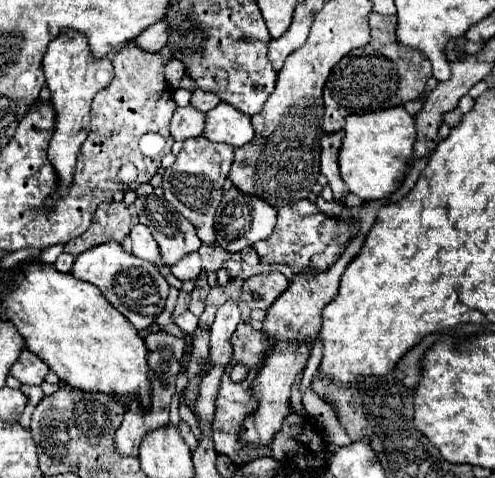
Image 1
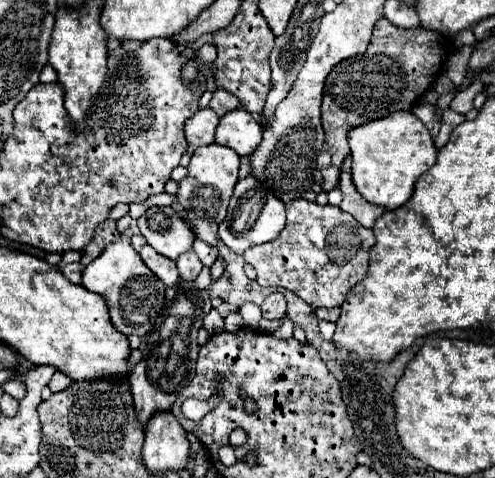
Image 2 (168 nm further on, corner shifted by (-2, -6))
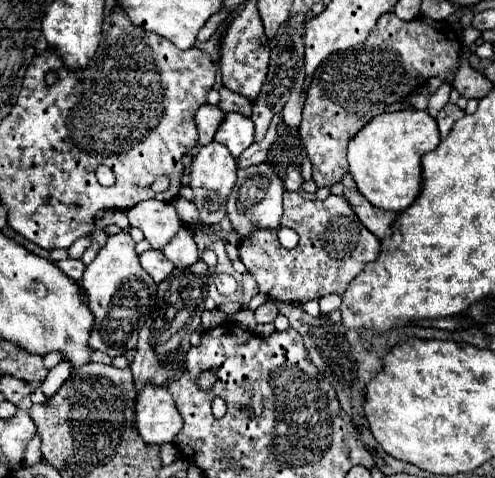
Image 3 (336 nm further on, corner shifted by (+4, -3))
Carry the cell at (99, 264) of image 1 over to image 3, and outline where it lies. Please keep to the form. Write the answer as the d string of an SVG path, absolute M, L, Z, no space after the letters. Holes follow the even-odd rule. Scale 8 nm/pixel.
M128 232L110 236L94 262L86 266L80 280L80 286L88 296L88 306L96 318L88 344L90 348L102 350L110 356L118 356L136 346L138 330L150 316L152 304L156 304L156 282L140 266L134 244L136 242Z

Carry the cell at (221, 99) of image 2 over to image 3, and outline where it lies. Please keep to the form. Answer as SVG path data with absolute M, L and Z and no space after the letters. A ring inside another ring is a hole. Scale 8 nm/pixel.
M220 88L220 102L218 102L218 108L222 112L240 112L240 114L246 114L250 116L252 114L252 102L246 100L244 96L228 90L228 88Z

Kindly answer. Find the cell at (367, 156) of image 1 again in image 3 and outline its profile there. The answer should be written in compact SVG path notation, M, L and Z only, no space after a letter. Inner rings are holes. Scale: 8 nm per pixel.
M402 110L372 118L348 142L350 174L362 196L376 208L400 212L418 196L422 170L420 158L440 144L440 134L434 118L422 110Z

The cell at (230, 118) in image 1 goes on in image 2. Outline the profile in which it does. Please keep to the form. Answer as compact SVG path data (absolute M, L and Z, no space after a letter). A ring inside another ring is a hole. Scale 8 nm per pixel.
M234 109L220 119L216 143L234 149L240 157L250 155L262 141L262 125L246 111Z

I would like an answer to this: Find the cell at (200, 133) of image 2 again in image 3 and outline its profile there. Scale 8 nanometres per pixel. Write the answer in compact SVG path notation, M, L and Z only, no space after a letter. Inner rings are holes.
M204 104L204 108L198 108L194 122L196 122L196 128L198 128L198 144L200 146L214 140L216 128L220 126L222 118L224 118L224 112L220 112L218 106Z

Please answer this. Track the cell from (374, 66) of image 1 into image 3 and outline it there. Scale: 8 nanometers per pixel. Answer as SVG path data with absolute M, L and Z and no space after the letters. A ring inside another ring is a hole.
M394 12L382 14L362 46L336 52L316 68L298 132L306 144L318 188L330 188L342 180L348 172L346 144L374 116L382 114L396 100L406 98L414 88L424 86L432 76L452 82L460 52L456 32L448 22L442 24L428 16L418 18L422 20L404 22Z

